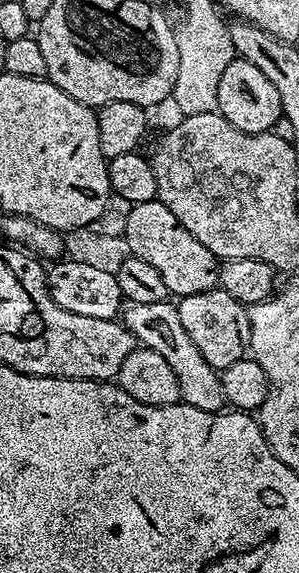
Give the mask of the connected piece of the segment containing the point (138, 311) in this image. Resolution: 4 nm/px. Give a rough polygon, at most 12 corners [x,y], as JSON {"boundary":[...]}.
{"boundary":[[172,302],[129,303],[123,322],[171,365],[180,402],[226,410],[220,374]]}

